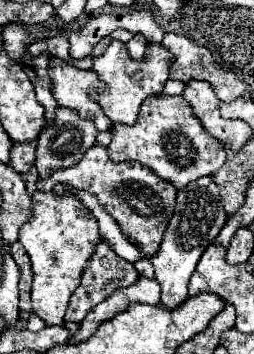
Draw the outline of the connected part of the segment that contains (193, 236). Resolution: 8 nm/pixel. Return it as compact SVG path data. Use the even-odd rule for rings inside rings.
M211 176L197 178L187 188L181 188L177 192L175 214L171 216L171 220L167 224L159 250L149 258L155 268L155 278L161 284L161 304L163 306L175 308L187 298L189 278L191 278L201 254L221 232L225 222L227 222L227 216L223 210L221 194Z

